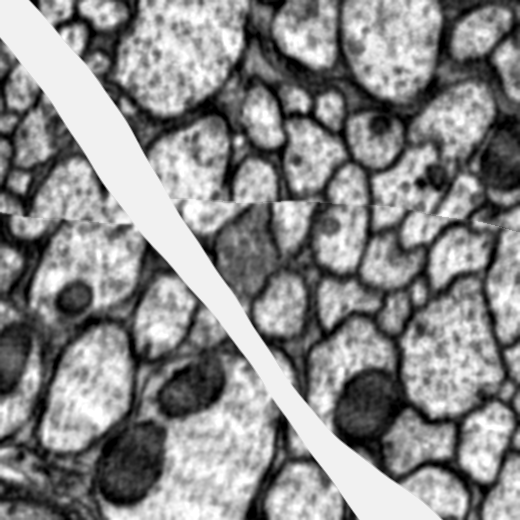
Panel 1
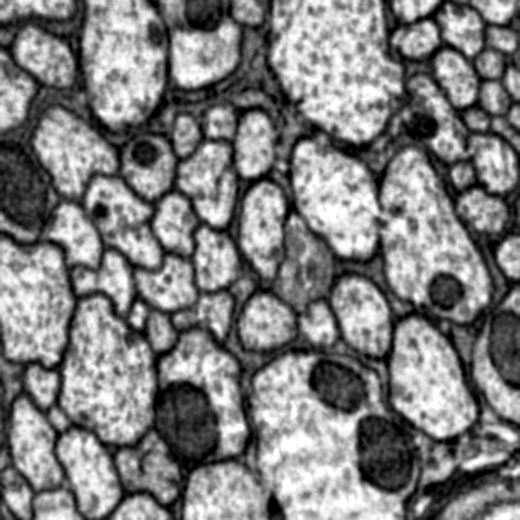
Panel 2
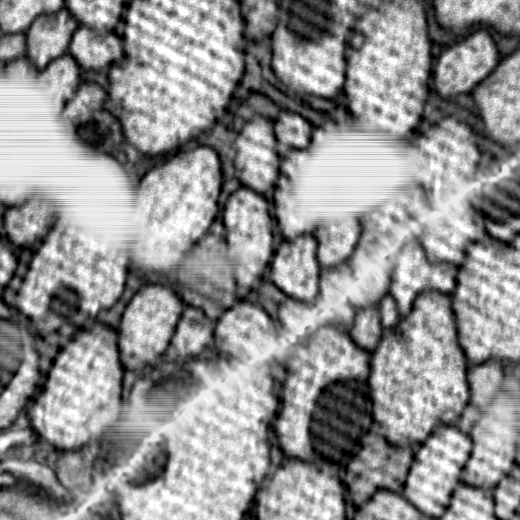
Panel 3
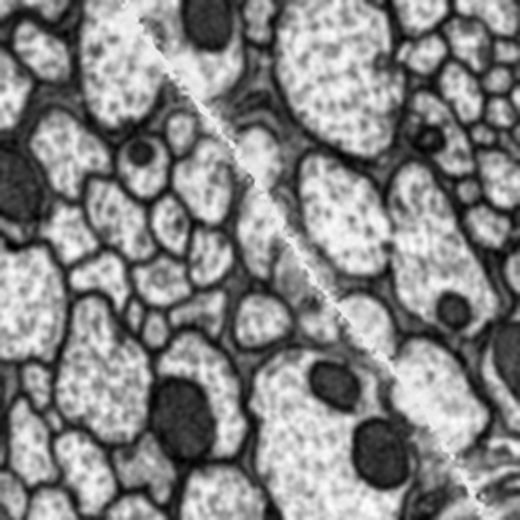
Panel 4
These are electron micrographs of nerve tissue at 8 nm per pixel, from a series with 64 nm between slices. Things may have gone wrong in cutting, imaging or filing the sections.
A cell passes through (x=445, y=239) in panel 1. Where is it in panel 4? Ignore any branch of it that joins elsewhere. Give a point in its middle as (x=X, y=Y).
(x=107, y=274)

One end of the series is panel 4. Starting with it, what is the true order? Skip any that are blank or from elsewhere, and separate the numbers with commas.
4, 3, 2, 1

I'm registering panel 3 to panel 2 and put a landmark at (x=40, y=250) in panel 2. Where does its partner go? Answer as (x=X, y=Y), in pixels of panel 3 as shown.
(x=487, y=244)

